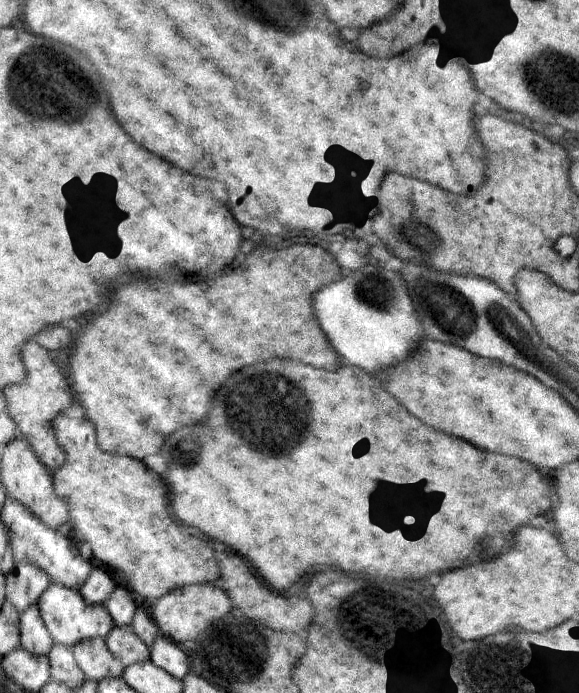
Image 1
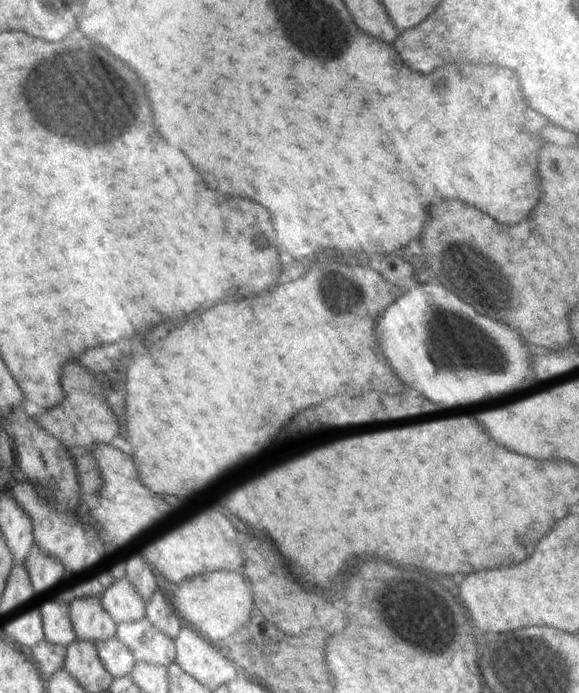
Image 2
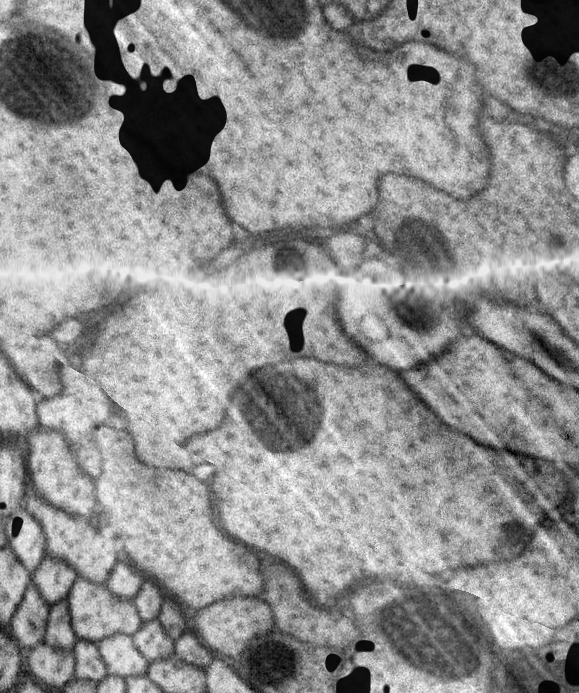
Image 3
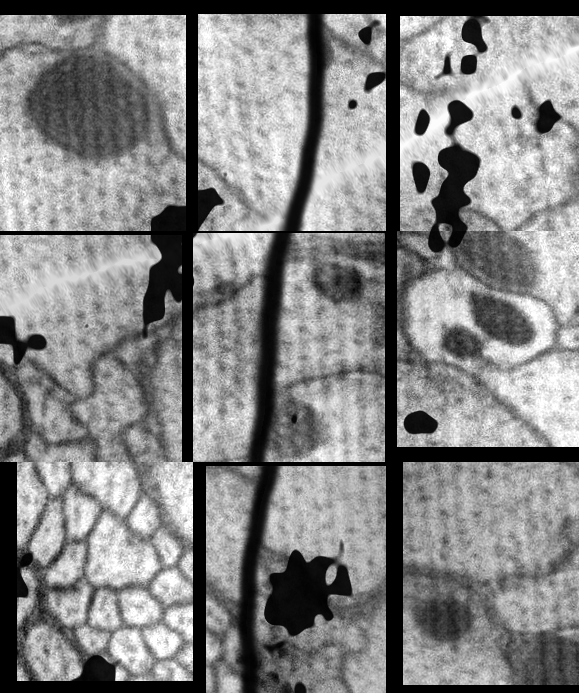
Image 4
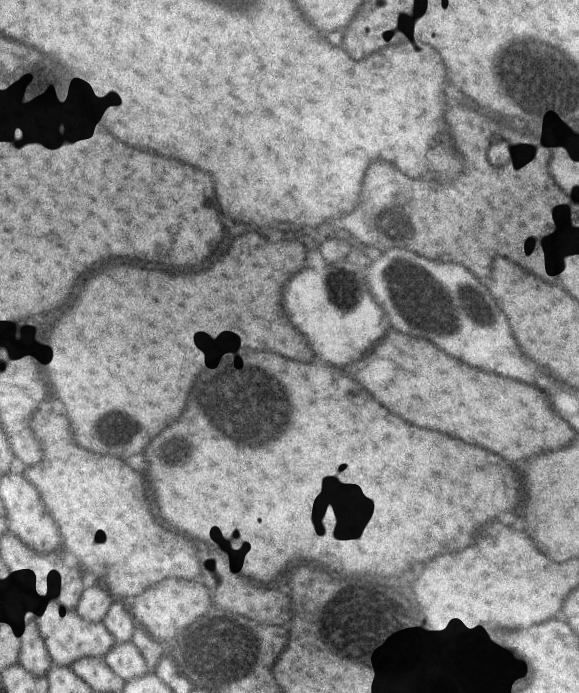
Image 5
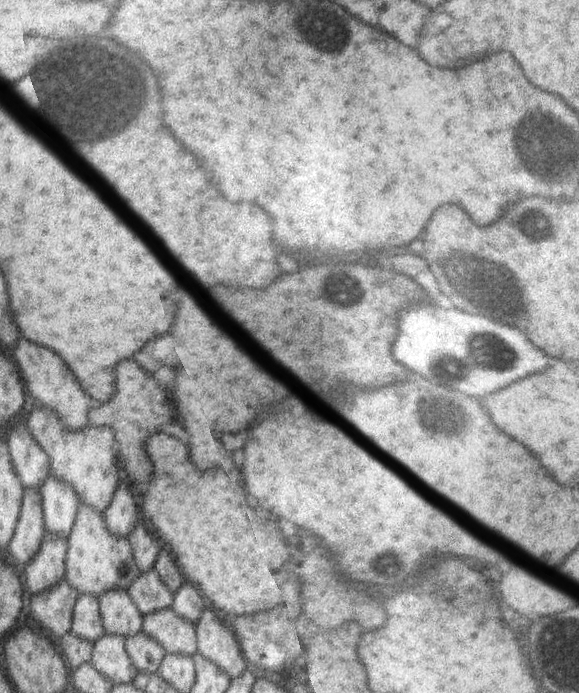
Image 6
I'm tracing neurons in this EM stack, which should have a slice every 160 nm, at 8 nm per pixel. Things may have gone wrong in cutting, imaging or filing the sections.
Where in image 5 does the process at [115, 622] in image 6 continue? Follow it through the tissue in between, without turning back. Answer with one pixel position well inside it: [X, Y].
[94, 671]

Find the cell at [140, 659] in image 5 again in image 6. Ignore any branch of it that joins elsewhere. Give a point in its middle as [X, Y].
[150, 595]

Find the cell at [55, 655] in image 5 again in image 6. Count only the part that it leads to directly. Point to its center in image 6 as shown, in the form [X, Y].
[96, 561]

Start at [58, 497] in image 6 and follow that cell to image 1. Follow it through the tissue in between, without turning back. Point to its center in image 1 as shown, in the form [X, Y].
[25, 584]

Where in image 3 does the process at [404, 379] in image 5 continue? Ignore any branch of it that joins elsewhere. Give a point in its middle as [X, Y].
[498, 398]

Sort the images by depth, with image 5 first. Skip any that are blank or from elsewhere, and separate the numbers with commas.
5, 1, 3, 2, 4, 6

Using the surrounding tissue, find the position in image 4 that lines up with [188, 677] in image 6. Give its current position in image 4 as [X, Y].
[216, 667]

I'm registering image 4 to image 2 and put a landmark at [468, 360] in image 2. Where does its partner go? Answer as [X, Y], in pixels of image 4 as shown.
[468, 324]

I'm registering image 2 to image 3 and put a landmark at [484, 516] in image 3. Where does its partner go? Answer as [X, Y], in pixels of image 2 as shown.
[482, 510]

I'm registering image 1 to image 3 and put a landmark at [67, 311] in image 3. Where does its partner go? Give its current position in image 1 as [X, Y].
[72, 321]

